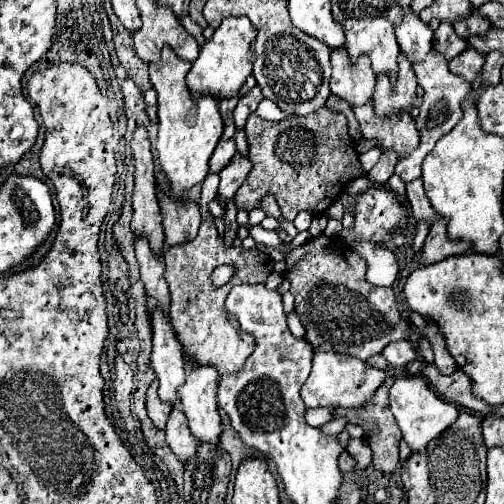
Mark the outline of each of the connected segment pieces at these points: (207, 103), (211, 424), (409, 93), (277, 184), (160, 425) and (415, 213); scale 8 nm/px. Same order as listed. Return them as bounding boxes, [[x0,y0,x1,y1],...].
[[149,45,223,199],[177,357,221,445],[373,53,417,115],[235,107,363,221],[147,381,173,429],[407,179,435,223]]

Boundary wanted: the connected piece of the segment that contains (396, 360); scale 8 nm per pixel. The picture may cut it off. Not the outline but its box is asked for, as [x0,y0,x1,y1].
[383,341,417,367]

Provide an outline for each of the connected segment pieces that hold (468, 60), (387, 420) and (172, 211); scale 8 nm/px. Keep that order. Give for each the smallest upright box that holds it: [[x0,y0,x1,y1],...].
[[449,47,485,83],[335,375,401,473],[157,189,201,245]]

